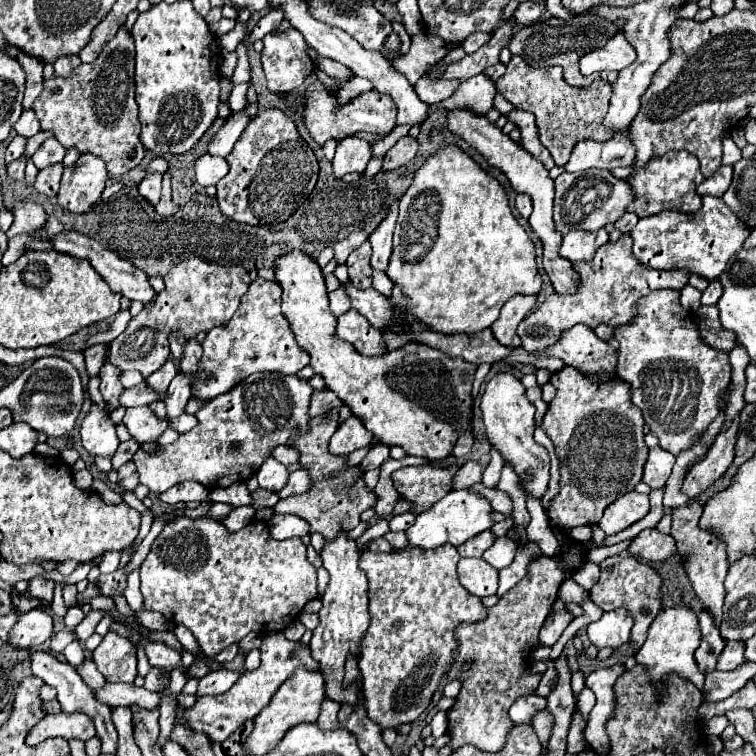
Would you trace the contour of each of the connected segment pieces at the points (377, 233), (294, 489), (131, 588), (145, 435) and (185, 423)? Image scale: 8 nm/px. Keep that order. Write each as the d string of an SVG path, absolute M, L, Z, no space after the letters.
M394 199L390 203L386 217L374 229L374 233L370 233L370 237L368 237L368 241L372 243L372 267L380 269L380 271L386 271L388 259L392 255L392 233L394 233L394 223L396 223L396 215L398 215L398 203L400 203L400 199Z
M298 469L298 471L292 471L290 477L288 477L288 485L284 489L278 491L278 497L288 497L288 495L294 495L294 493L302 493L302 491L308 491L310 489L310 477L306 471Z
M134 569L128 575L128 585L126 585L124 597L132 611L144 611L144 601L142 601L142 593L140 593L140 569Z
M132 407L126 409L124 425L128 427L128 433L138 441L156 441L170 425L166 419L160 419L156 413L152 413L150 407Z
M186 413L186 415L178 417L178 421L170 421L170 425L172 425L172 429L176 429L180 433L186 433L186 431L190 431L190 429L194 429L198 425L198 419L194 415Z

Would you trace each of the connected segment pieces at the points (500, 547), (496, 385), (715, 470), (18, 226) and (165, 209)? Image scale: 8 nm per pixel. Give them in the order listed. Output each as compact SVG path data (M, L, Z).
M508 535L498 537L494 541L494 545L484 551L484 561L500 571L500 569L504 569L512 563L512 559L516 555L516 549L518 549L518 545Z
M498 373L486 383L482 395L482 415L486 425L488 441L502 453L502 459L512 463L516 473L530 473L532 479L526 485L526 491L534 497L542 497L548 485L550 457L548 451L532 439L534 433L534 405L526 399L526 387L512 373Z
M738 417L734 419L734 423L726 431L722 431L716 437L708 455L702 461L698 461L692 469L688 469L688 473L684 477L684 483L682 483L684 495L688 495L690 499L702 495L730 467L732 457L734 457L736 431L738 431L736 427L738 427Z
M18 201L14 205L14 223L6 231L6 237L36 231L42 227L42 223L46 223L47 218L41 205L36 205L34 201Z
M167 170L163 174L161 198L155 207L158 215L162 217L171 217L178 208L172 202L172 189L171 189L171 172Z

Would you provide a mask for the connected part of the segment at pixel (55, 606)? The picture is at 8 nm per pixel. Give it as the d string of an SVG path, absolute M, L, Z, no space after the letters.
M56 584L55 591L54 591L54 597L52 600L52 604L50 606L51 610L54 614L57 616L63 618L67 612L67 609L65 607L63 597L62 597L62 591L65 584Z

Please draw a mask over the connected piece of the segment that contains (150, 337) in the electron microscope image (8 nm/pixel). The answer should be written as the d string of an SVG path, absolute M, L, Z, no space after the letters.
M186 259L168 275L164 275L166 289L158 293L144 309L130 319L128 327L112 341L110 357L120 369L136 369L150 377L170 359L170 335L180 333L194 339L198 333L208 333L218 325L226 325L240 305L242 295L250 287L248 271L240 265L216 265L202 259Z

